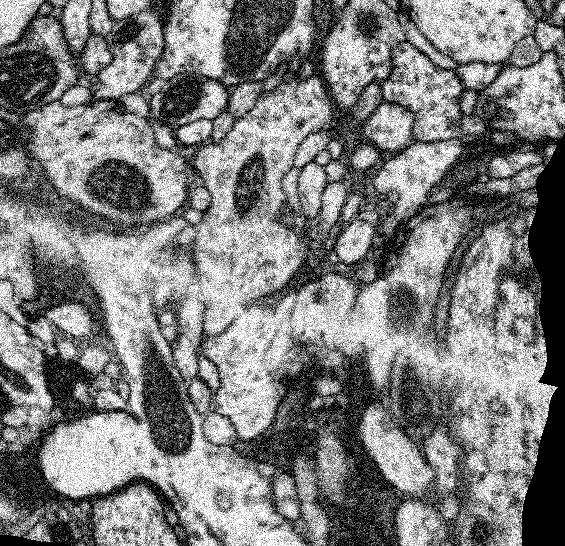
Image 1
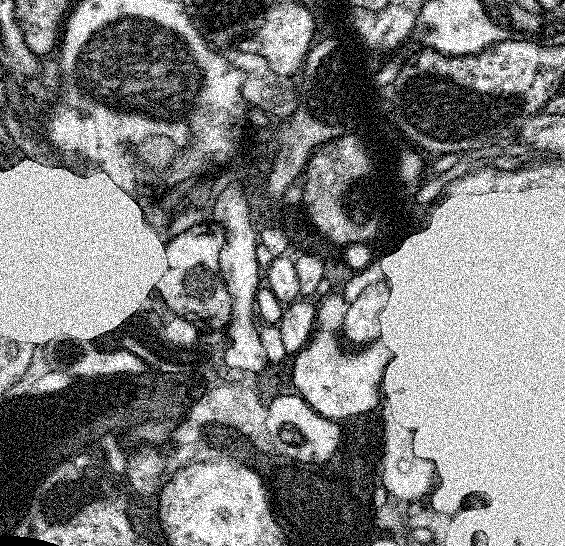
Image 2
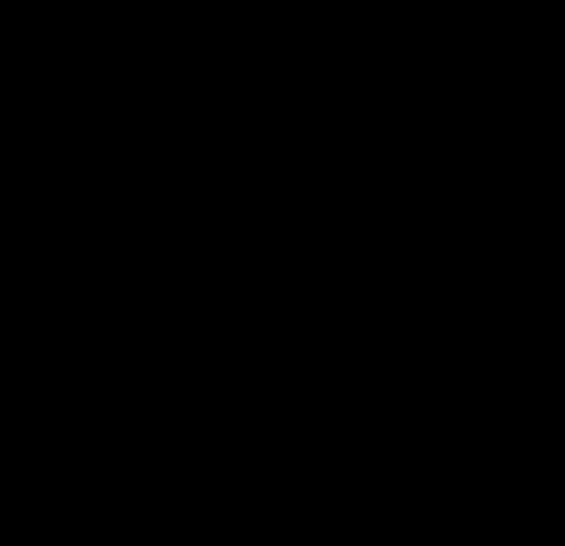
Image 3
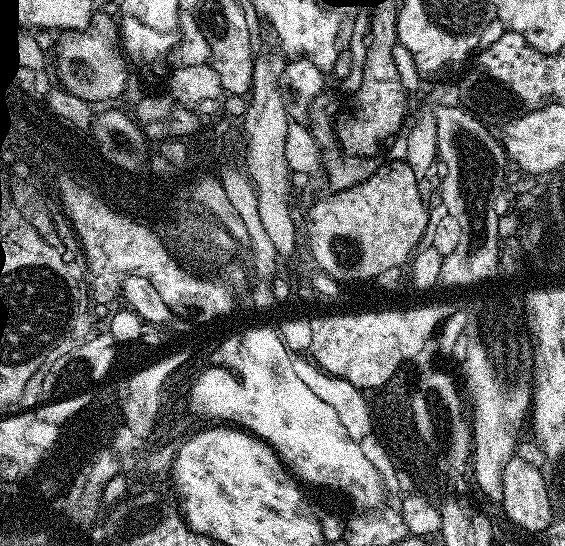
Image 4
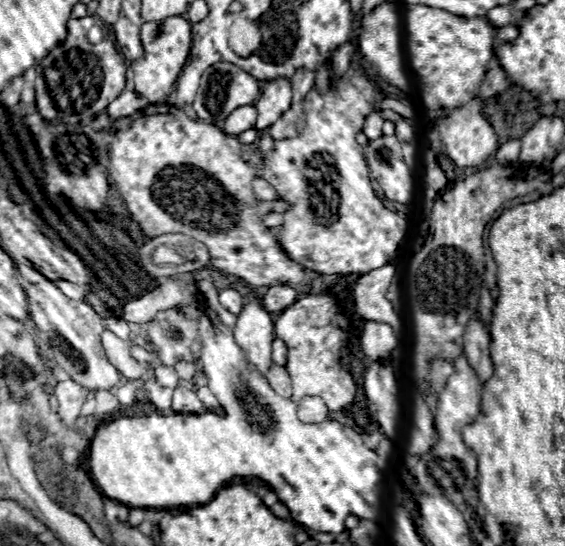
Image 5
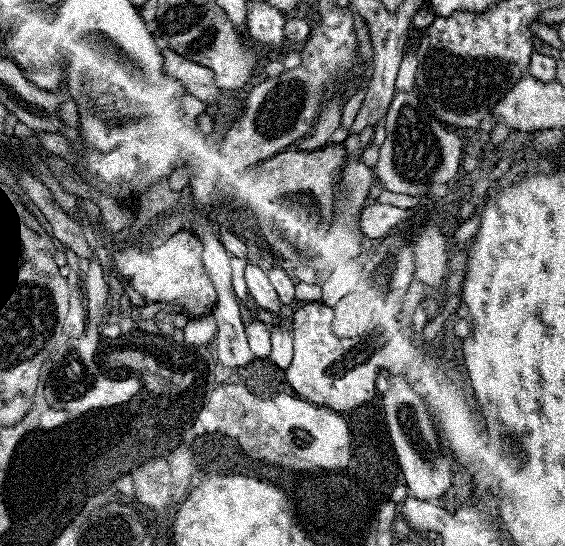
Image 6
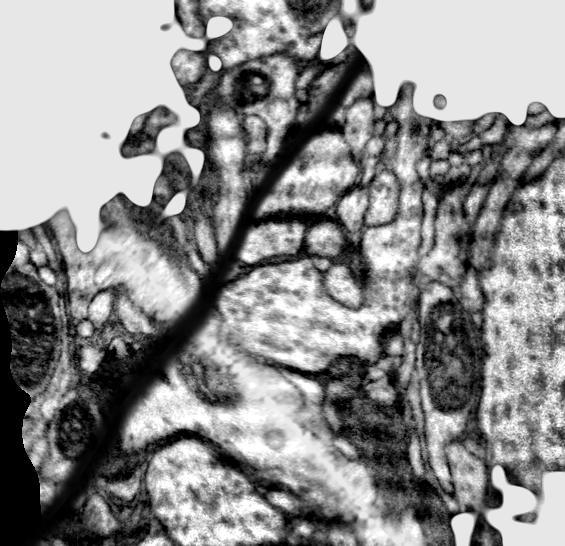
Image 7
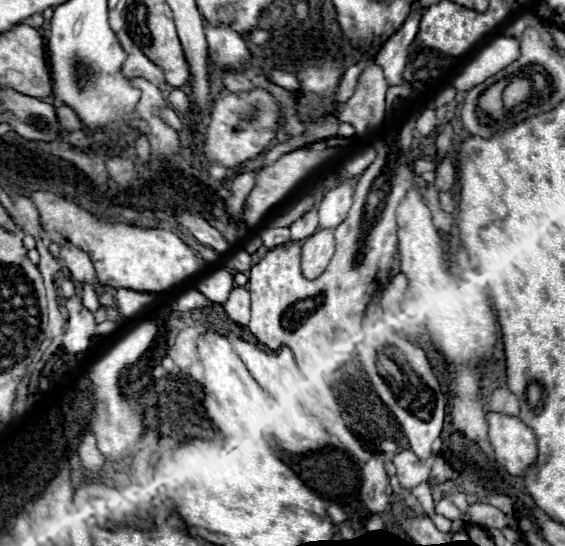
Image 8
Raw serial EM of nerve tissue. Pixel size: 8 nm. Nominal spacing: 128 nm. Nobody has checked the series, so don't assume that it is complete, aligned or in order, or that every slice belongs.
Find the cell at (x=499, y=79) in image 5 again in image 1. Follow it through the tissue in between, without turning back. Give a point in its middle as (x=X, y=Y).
(x=473, y=125)

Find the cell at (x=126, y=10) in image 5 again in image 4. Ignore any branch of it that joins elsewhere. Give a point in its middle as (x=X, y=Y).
(x=193, y=50)

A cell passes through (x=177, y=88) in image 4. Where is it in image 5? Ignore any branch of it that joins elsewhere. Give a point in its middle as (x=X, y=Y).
(x=127, y=36)

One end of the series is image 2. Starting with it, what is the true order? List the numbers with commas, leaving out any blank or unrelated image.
2, 6, 8, 4, 7, 1, 5

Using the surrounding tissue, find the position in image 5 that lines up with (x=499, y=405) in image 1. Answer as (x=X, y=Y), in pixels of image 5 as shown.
(x=533, y=353)

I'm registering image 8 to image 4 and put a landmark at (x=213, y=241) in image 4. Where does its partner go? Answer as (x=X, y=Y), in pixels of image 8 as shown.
(x=154, y=225)

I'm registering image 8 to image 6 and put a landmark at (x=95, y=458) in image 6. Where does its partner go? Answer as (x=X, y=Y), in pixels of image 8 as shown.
(x=60, y=421)

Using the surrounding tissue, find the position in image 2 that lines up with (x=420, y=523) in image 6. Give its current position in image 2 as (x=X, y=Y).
(x=398, y=535)

